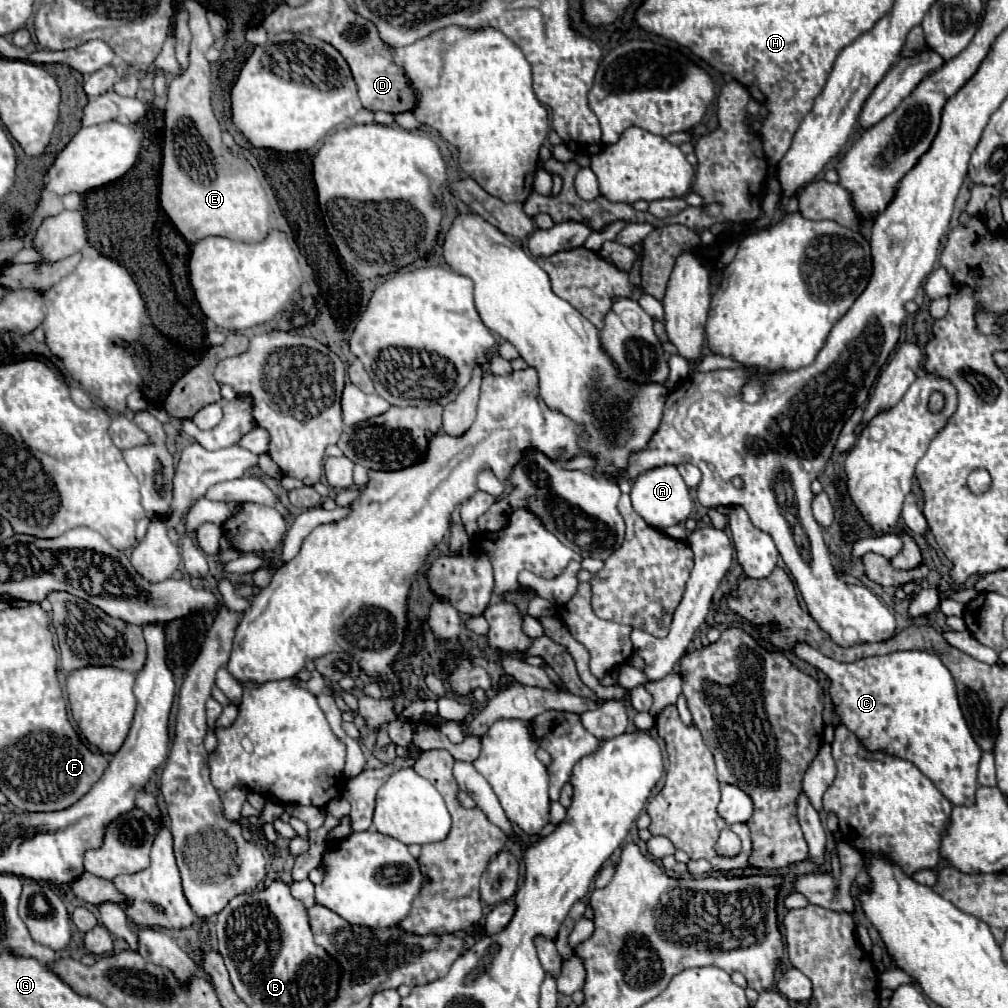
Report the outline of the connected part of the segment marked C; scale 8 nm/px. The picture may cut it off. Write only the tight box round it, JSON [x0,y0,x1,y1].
[802,650,982,804]

